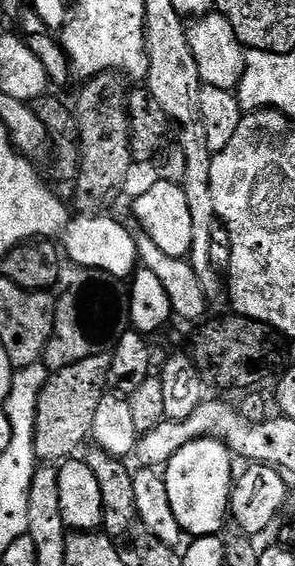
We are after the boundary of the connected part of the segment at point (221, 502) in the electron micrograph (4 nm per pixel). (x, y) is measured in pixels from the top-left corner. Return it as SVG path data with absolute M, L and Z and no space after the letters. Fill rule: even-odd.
M197 437L191 441L183 442L182 446L174 452L170 462L165 464L164 478L168 501L172 505L172 513L182 527L183 532L190 537L203 535L218 535L221 527L225 525L230 515L230 492L236 486L234 480L234 463L232 452L223 440L217 437Z

